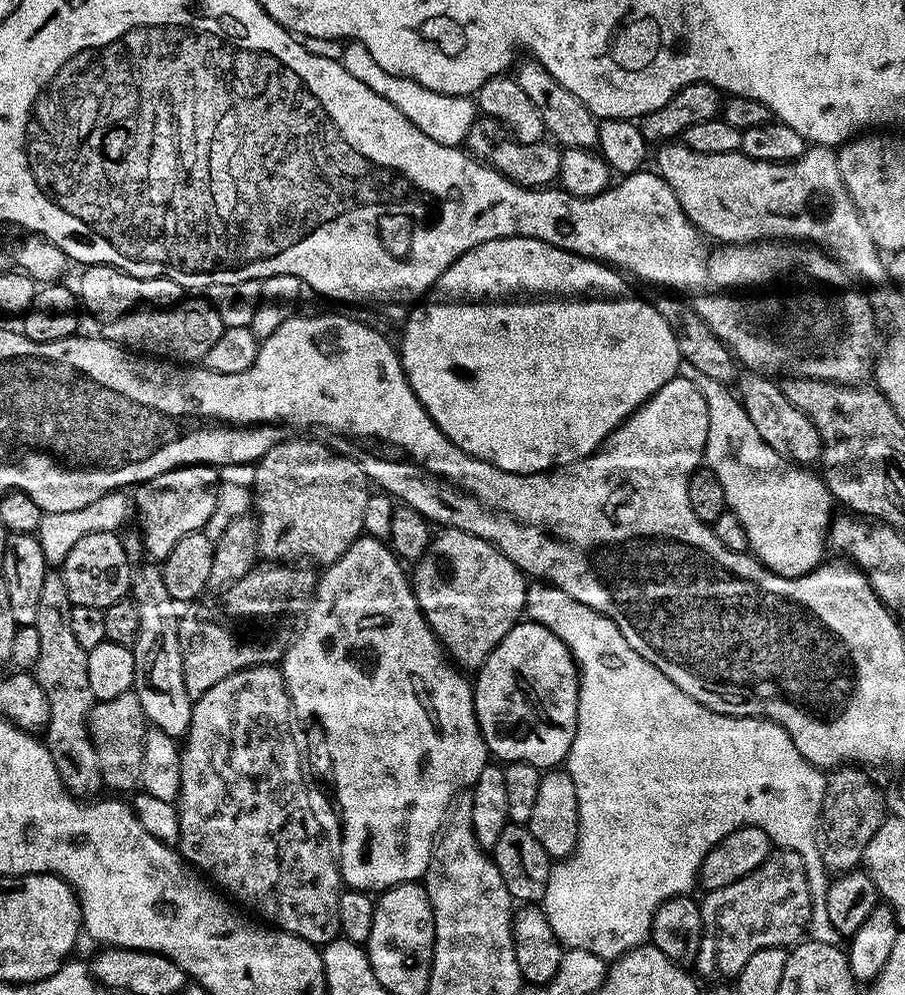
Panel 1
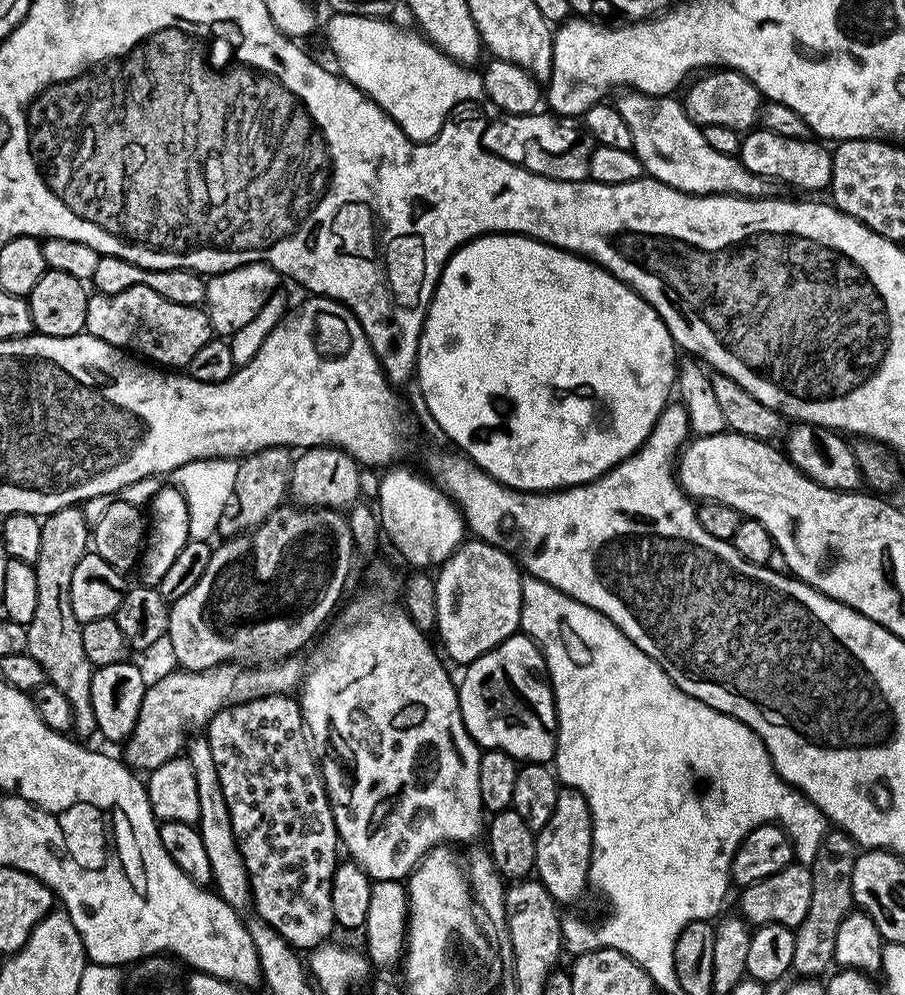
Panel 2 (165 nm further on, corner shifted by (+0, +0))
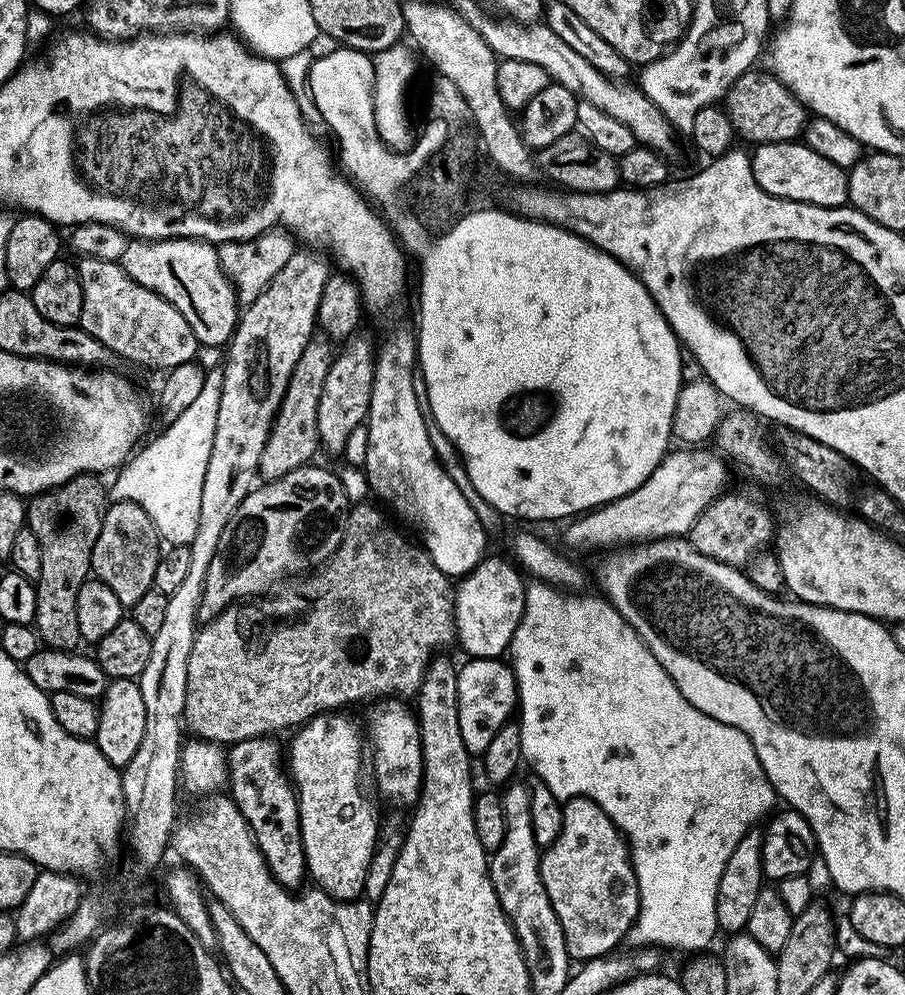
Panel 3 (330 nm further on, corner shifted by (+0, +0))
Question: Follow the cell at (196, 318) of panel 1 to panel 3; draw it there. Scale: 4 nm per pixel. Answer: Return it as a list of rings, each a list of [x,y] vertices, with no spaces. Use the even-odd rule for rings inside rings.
[[[85,256],[79,261],[78,271],[82,282],[82,314],[79,327],[91,334],[102,346],[112,351],[113,357],[121,356],[132,364],[141,364],[144,368],[161,368],[167,370],[177,368],[183,364],[193,363],[197,359],[198,345],[194,338],[194,330],[190,330],[190,322],[166,302],[154,290],[146,290],[134,278],[130,278],[122,270],[117,261],[102,261],[96,257]]]

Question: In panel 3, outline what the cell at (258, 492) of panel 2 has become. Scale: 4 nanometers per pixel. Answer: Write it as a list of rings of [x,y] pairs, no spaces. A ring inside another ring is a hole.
[[[318,332],[306,344],[301,358],[295,363],[290,382],[287,383],[286,394],[283,395],[267,442],[264,443],[262,457],[259,459],[259,477],[263,481],[284,477],[290,470],[309,463],[315,452],[319,451],[318,398],[322,396],[323,383],[326,382],[333,355],[334,346],[331,339]]]

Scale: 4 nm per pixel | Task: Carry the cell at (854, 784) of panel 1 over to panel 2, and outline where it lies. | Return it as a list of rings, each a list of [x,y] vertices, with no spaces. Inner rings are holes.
[[[829,830],[824,833],[822,838],[822,846],[818,846],[818,854],[811,857],[810,867],[812,870],[812,893],[810,894],[810,906],[806,909],[806,918],[802,918],[802,922],[797,928],[794,929],[796,937],[794,938],[794,958],[792,959],[791,971],[793,973],[797,972],[795,975],[800,978],[816,978],[821,974],[819,972],[827,973],[829,969],[833,967],[834,964],[834,941],[838,935],[838,926],[842,926],[842,918],[846,918],[848,913],[853,911],[854,905],[852,903],[852,887],[854,886],[854,862],[858,855],[858,845],[855,840],[846,832],[839,830]]]

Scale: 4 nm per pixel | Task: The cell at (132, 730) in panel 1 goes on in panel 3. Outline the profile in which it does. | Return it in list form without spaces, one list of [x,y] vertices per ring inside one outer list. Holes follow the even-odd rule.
[[[372,502],[357,503],[349,511],[348,525],[344,527],[344,537],[338,550],[328,563],[308,572],[297,575],[287,582],[281,583],[275,590],[255,598],[241,599],[222,610],[219,619],[224,621],[205,623],[194,638],[194,646],[190,646],[190,666],[186,682],[186,702],[184,703],[183,727],[192,731],[193,737],[201,740],[211,740],[214,744],[231,746],[259,736],[268,736],[280,732],[283,728],[289,730],[309,721],[314,716],[340,710],[343,704],[356,704],[359,700],[379,701],[381,698],[412,698],[420,690],[420,683],[428,669],[428,662],[433,656],[443,653],[444,648],[454,644],[456,640],[456,615],[454,602],[456,594],[453,581],[429,558],[419,543],[407,540]]]

